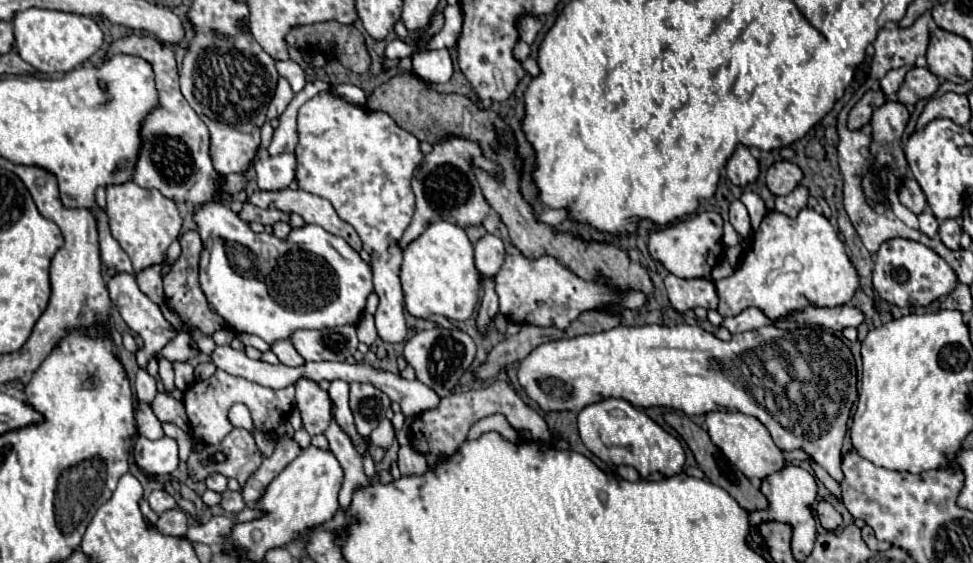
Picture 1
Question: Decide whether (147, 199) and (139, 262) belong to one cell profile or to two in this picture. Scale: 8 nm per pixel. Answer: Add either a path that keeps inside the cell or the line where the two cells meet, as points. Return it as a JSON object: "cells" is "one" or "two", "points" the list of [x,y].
{"cells":"one","points":[[146,248]]}

